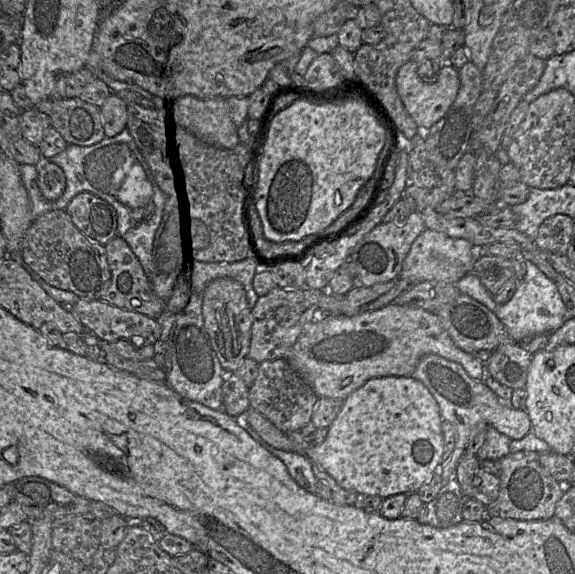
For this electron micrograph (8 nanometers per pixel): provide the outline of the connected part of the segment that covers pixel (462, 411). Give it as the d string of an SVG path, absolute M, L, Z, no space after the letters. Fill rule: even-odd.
M428 354L421 358L411 377L421 381L428 388L439 405L443 421L452 423L457 430L457 441L451 458L440 468L443 486L456 479L457 466L468 443L483 428L493 427L511 440L520 440L532 430L526 411L502 405L496 394L484 382L472 379L458 363Z

